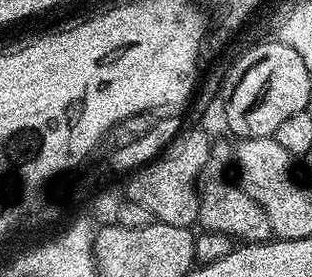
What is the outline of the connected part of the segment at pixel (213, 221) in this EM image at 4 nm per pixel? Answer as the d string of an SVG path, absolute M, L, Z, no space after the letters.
M214 140L209 146L209 158L201 172L201 180L197 187L199 198L200 228L211 233L222 233L232 237L237 243L264 243L273 237L271 219L267 219L267 211L247 195L240 184L229 182L231 166L235 161L235 149L225 141Z

